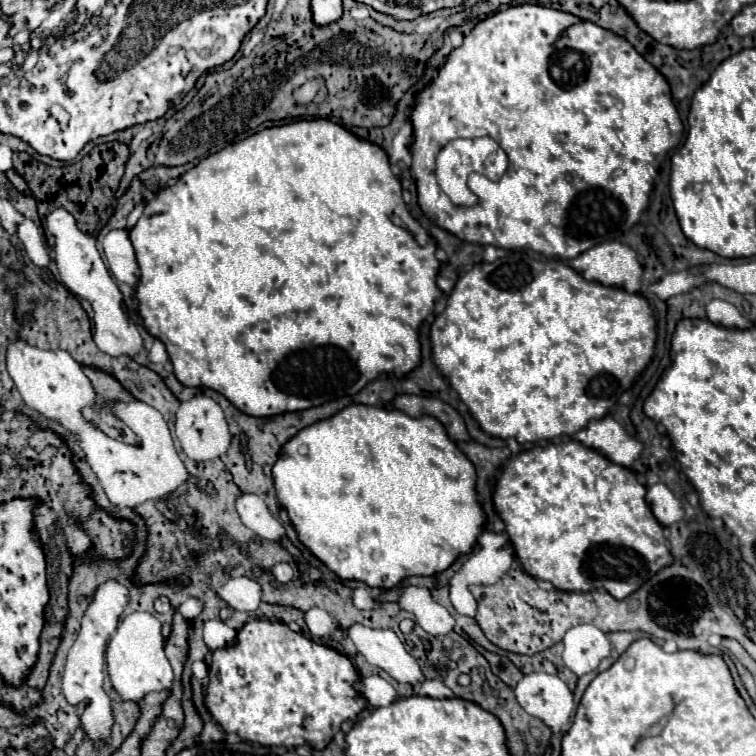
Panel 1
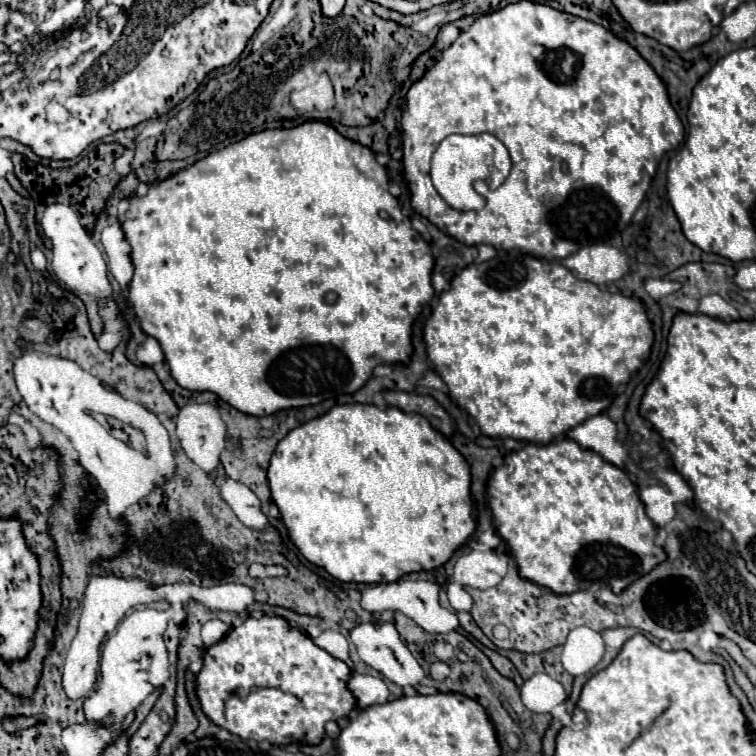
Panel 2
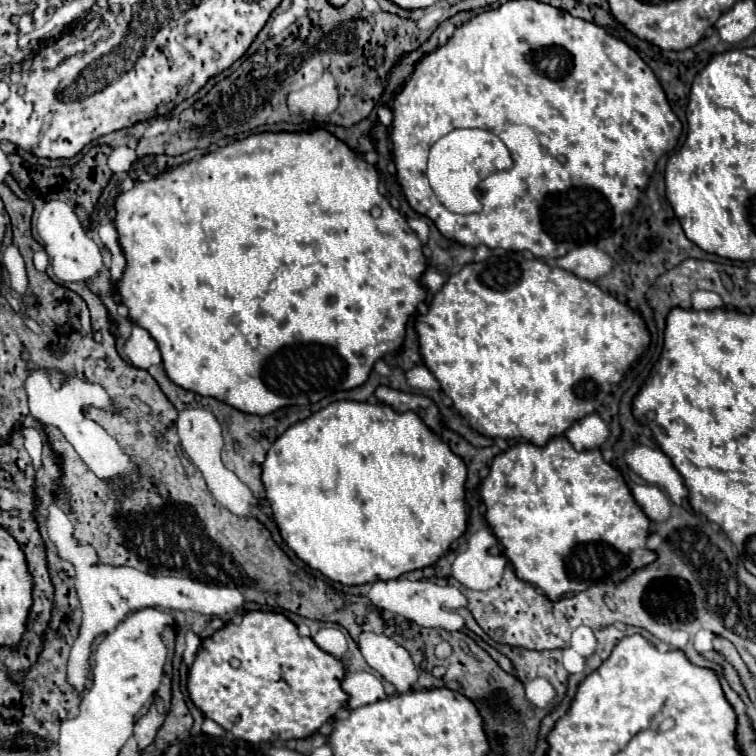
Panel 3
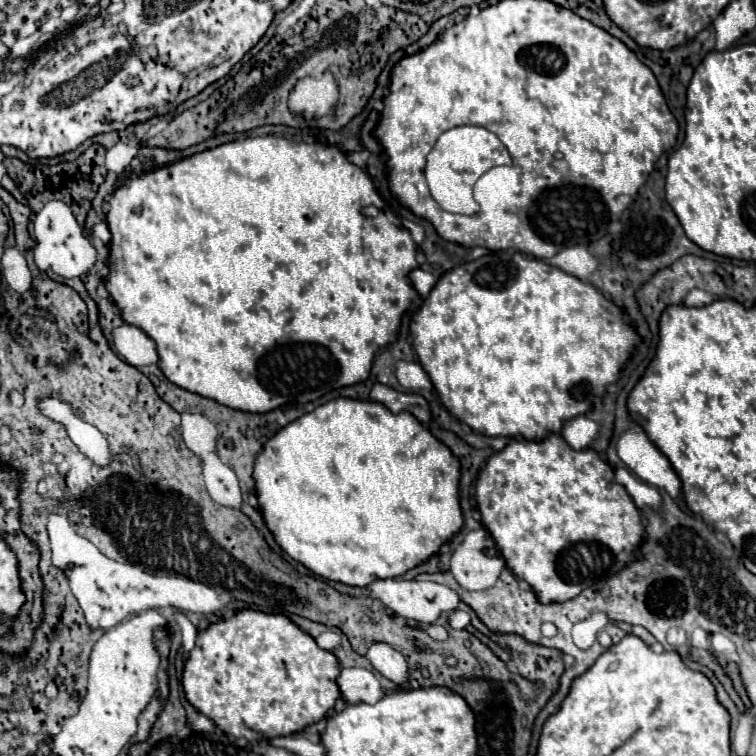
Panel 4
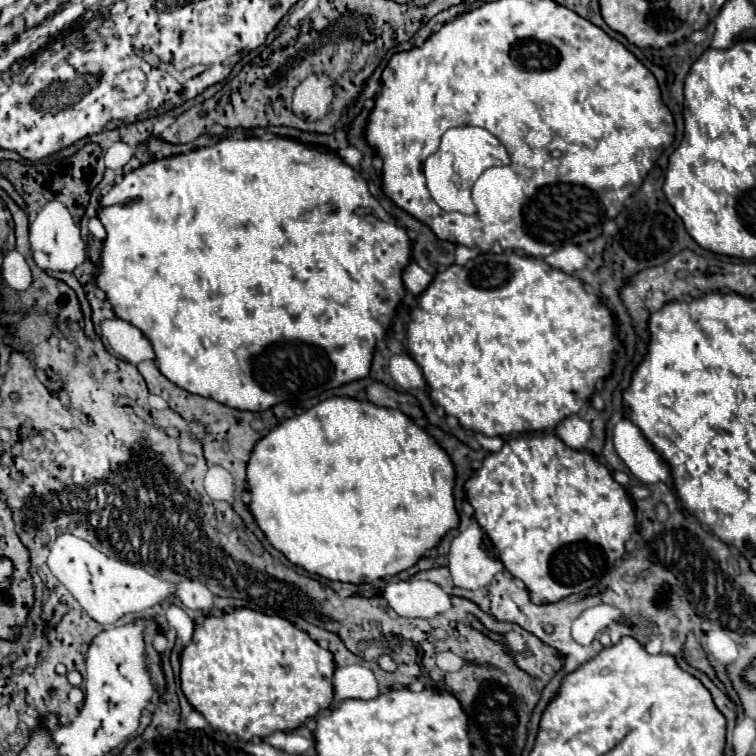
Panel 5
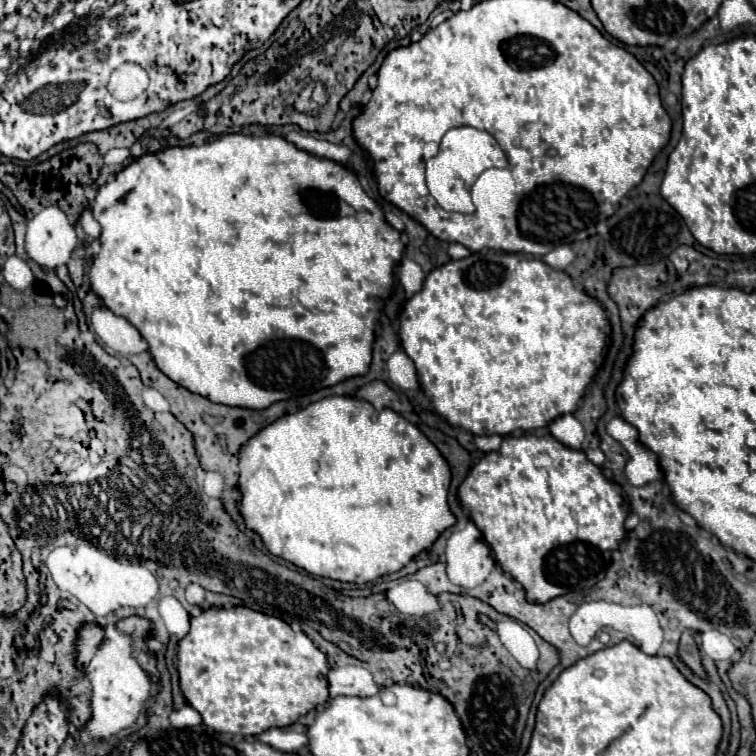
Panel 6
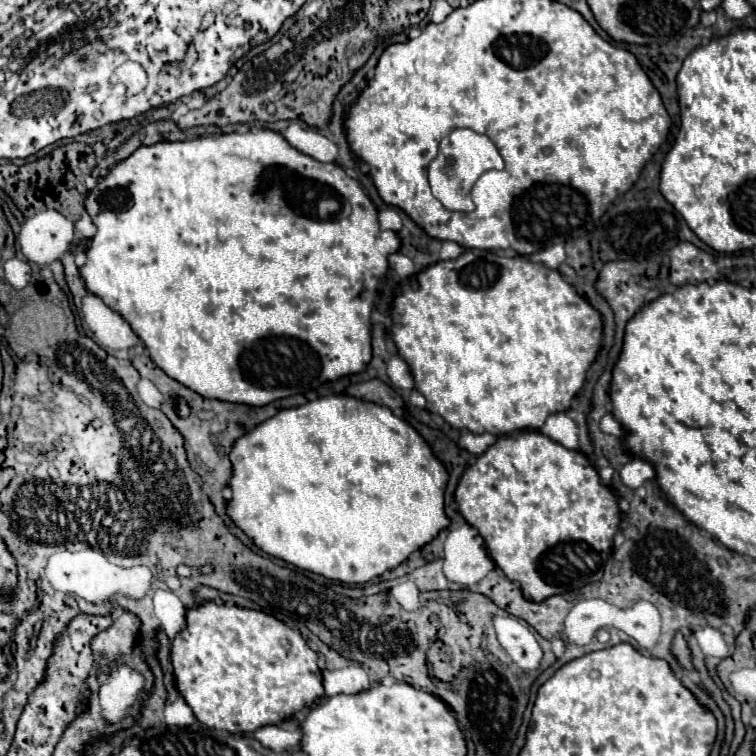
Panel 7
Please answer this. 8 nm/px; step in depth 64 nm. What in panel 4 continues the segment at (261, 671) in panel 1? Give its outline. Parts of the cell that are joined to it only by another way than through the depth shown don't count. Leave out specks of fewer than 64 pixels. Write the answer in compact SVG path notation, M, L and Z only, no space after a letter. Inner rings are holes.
M238 610L234 616L230 616L228 620L218 620L218 622L212 622L208 624L204 630L198 632L198 638L196 638L196 646L190 650L190 656L184 664L184 672L182 672L182 686L184 686L184 694L186 694L186 700L198 710L202 712L204 716L208 716L216 728L220 728L222 732L226 734L232 734L236 738L246 738L246 740L270 740L274 736L288 736L288 734L294 734L294 732L300 732L304 730L306 726L310 726L312 722L318 722L322 720L328 710L334 708L336 700L340 698L340 690L336 686L336 676L340 674L340 666L338 666L338 660L332 652L328 650L322 650L312 636L308 636L306 632L302 632L294 622L290 622L286 616L282 614L264 614L264 612L256 612L256 610Z

